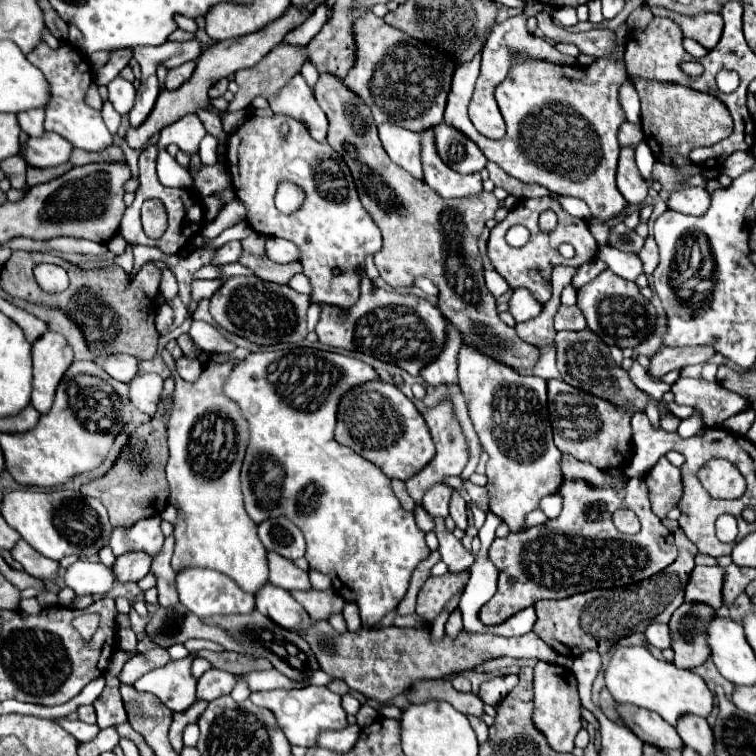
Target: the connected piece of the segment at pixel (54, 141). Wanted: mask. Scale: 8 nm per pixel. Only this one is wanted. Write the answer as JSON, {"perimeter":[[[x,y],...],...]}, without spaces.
{"perimeter":[[[45,133],[41,137],[29,137],[21,149],[19,155],[31,165],[31,167],[55,167],[69,161],[73,147],[67,139],[63,139],[57,133]]]}

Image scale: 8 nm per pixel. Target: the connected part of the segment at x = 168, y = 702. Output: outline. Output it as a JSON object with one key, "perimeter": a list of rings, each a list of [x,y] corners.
{"perimeter":[[[195,653],[171,661],[165,667],[157,667],[139,677],[133,687],[137,691],[153,693],[171,711],[185,711],[195,703],[195,679],[191,675],[193,659]]]}

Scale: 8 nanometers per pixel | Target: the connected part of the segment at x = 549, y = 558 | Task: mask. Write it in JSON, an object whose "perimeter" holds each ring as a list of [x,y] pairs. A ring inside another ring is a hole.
{"perimeter":[[[573,479],[563,481],[559,493],[563,497],[563,509],[557,519],[493,541],[489,559],[499,569],[499,587],[491,601],[479,611],[483,625],[497,625],[539,599],[565,599],[593,589],[639,583],[641,579],[663,571],[677,559],[671,531],[667,531],[661,519],[651,511],[645,479],[623,479],[609,487],[593,487],[583,479]],[[619,489],[627,493],[625,499],[619,499]],[[621,507],[635,511],[641,521],[639,533],[625,535],[615,529],[611,515]]]}

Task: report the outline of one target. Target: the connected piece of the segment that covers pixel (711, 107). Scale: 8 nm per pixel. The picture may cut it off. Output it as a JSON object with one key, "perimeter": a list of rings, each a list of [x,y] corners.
{"perimeter":[[[635,79],[633,85],[641,97],[641,127],[645,141],[651,147],[655,159],[665,165],[689,165],[691,149],[715,145],[733,131],[729,109],[709,93],[699,93],[695,89],[673,83],[655,83],[643,79]]]}

